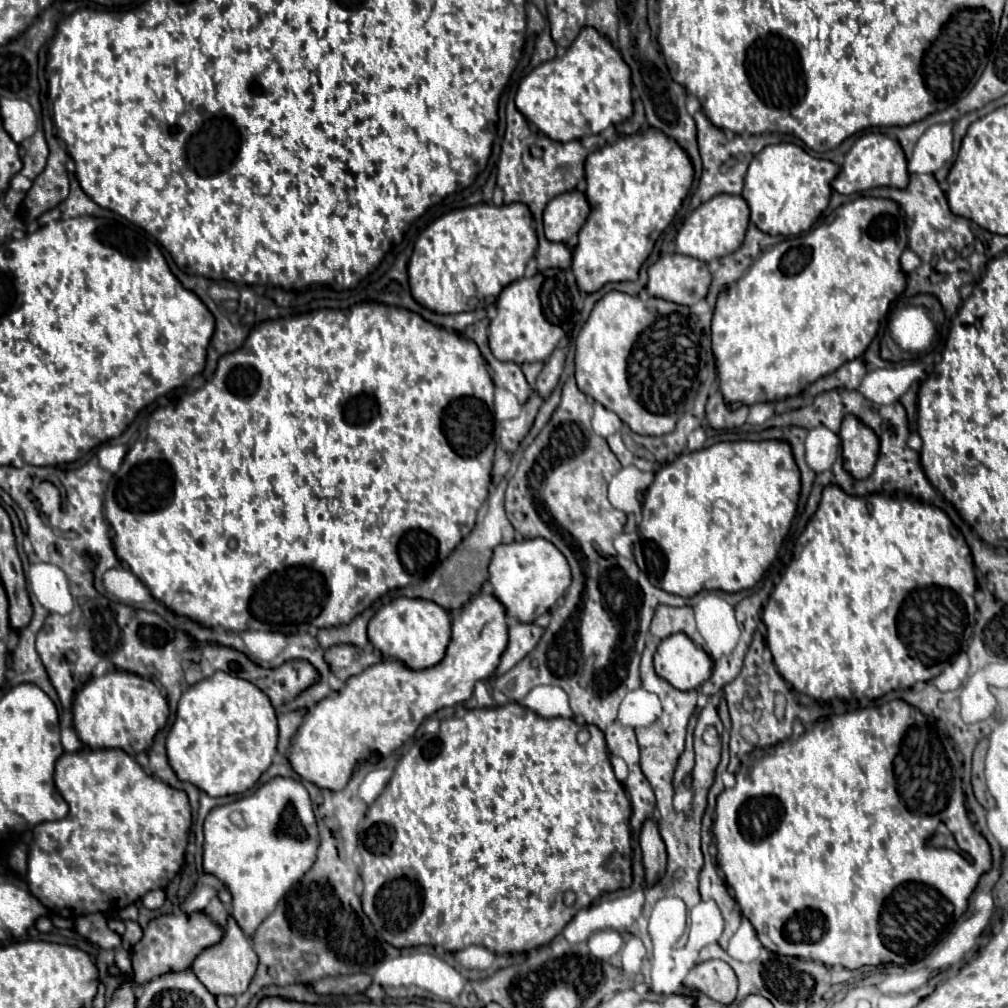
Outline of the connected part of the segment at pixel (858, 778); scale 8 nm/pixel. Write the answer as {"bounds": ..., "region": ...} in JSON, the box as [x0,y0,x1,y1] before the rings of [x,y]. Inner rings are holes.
{"bounds":[712,701,992,971],"region":[[[890,701],[880,707],[868,707],[862,711],[820,719],[798,739],[788,739],[780,745],[774,745],[758,759],[754,759],[752,765],[740,767],[736,771],[736,787],[722,791],[716,801],[712,833],[716,839],[716,863],[722,869],[742,915],[752,923],[762,945],[778,955],[804,957],[820,961],[824,965],[842,965],[850,971],[878,963],[894,963],[904,967],[906,963],[912,965],[926,959],[934,951],[934,947],[948,935],[952,925],[962,917],[968,907],[968,897],[976,889],[980,877],[992,865],[990,845],[980,833],[974,831],[964,807],[960,759],[950,743],[950,737],[944,731],[938,733],[936,725],[926,715],[904,701]],[[940,823],[944,823],[952,831],[960,851],[940,851],[928,845],[928,839],[936,833]]]}

